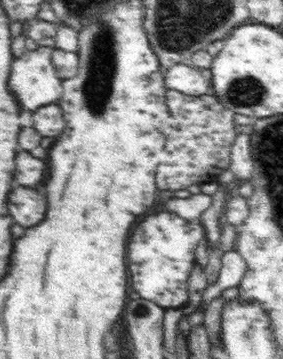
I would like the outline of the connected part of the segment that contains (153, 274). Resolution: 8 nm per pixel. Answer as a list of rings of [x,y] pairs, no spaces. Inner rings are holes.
[[[167,210],[147,216],[133,230],[127,246],[126,265],[131,275],[131,291],[164,309],[183,308],[189,302],[189,279],[196,264],[195,252],[203,239],[199,220],[186,220]]]

